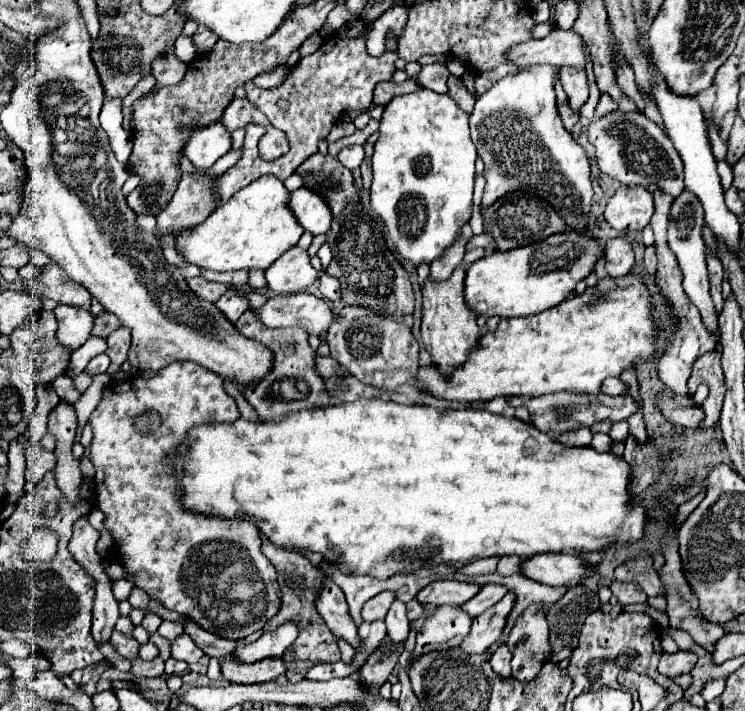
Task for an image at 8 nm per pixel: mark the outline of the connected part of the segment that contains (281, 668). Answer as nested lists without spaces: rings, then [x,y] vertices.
[[[236,653],[222,659],[222,675],[232,683],[264,683],[286,673],[286,665],[278,657],[268,657],[256,663],[240,663]]]

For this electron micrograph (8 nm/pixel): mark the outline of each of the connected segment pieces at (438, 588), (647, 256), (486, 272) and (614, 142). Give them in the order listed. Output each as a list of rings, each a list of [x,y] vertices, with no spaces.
[[[434,581],[418,591],[416,599],[422,605],[462,605],[478,593],[478,585],[460,581]]]
[[[650,245],[650,247],[646,247],[646,253],[644,253],[644,267],[648,269],[648,275],[654,275],[654,271],[656,271],[656,263],[658,263],[656,247]]]
[[[574,231],[550,235],[530,247],[514,251],[494,251],[474,261],[466,271],[464,299],[476,315],[486,317],[520,317],[534,315],[560,305],[576,283],[584,279],[592,269],[602,249],[590,235]]]
[[[612,111],[596,117],[588,127],[588,139],[596,147],[596,159],[602,173],[614,177],[624,185],[658,187],[672,197],[684,189],[684,165],[672,141],[660,125],[650,121],[644,113],[618,113]]]

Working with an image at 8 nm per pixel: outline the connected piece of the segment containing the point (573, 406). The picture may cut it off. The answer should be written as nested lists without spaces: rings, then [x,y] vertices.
[[[552,393],[552,395],[542,395],[542,397],[528,399],[526,401],[526,409],[532,415],[534,427],[538,427],[540,431],[560,433],[560,431],[576,429],[578,425],[590,427],[592,423],[602,421],[602,419],[612,419],[614,423],[622,421],[622,419],[628,419],[630,415],[636,413],[638,403],[630,395],[622,395],[622,397],[610,397],[610,395],[582,397],[582,395],[576,395],[576,393]]]

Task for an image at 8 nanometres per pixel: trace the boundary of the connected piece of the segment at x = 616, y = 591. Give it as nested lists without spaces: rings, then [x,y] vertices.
[[[612,583],[610,585],[612,595],[618,599],[620,605],[634,605],[634,603],[646,603],[646,593],[642,593],[636,585],[626,585],[626,583]]]

